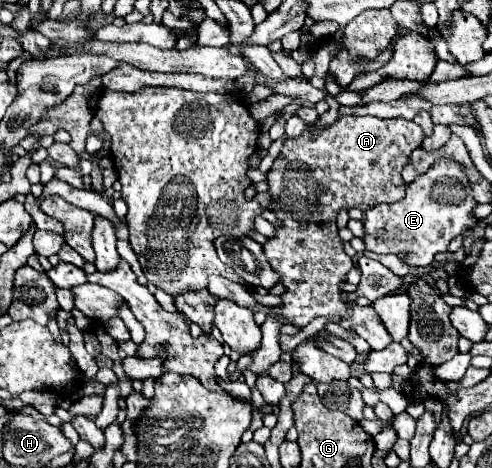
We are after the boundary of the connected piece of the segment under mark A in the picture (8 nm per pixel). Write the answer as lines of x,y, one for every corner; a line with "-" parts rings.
339,116
331,126
319,130
319,136
313,136
313,130
319,124
319,120
321,118
317,118
313,124
307,124
307,130
301,136
289,138
279,158
275,160
273,168
267,172
267,184
269,184
269,194
273,202
271,210
273,212
281,210
283,226
275,230
273,238
267,238
267,242
263,244
263,252
271,268
279,274
279,282
285,286
285,292
279,294
281,304
271,308
275,314
267,314
267,320
261,324
261,330
263,330
261,346
255,352
249,352
237,360
239,370
251,368
255,374
267,374
267,368
279,360
281,356
279,338
281,338
281,326
283,326
281,318
301,328
307,326
317,316
327,318
333,314
341,314
343,320
351,318
353,306
341,298
343,296
341,282
343,282
343,276
353,268
353,260
345,254
343,242
337,234
337,226
335,226
337,214
343,208
365,210
373,204
401,200
405,196
405,182
401,178
401,170
409,162
409,154
415,148
419,148
421,142
425,140
423,130
415,122
405,118
381,120
375,116

